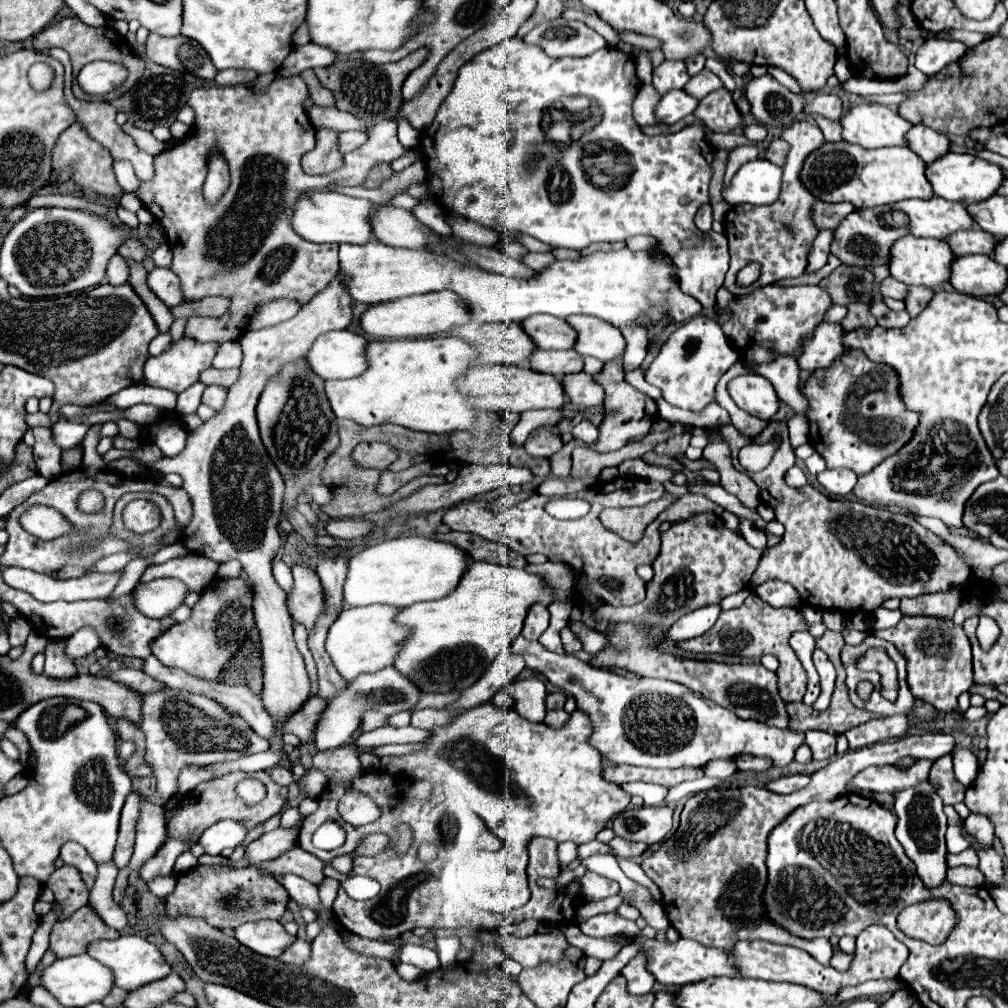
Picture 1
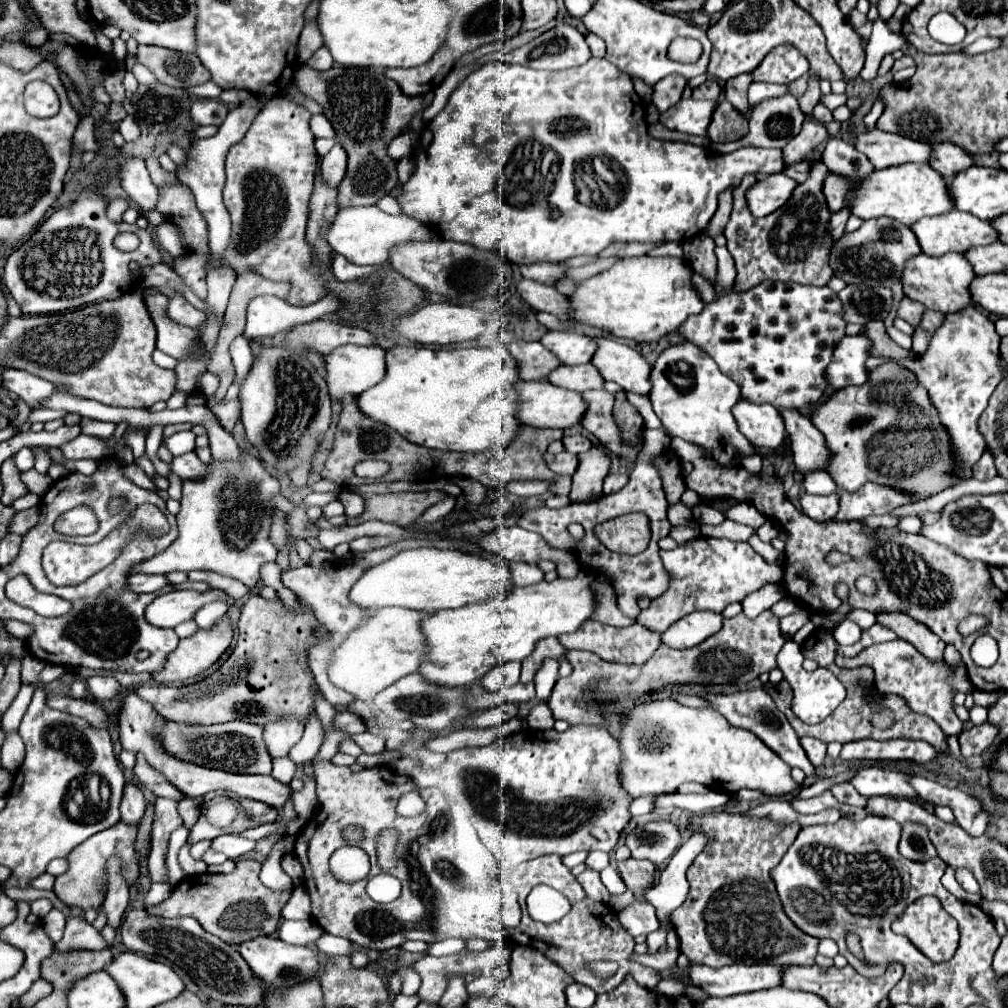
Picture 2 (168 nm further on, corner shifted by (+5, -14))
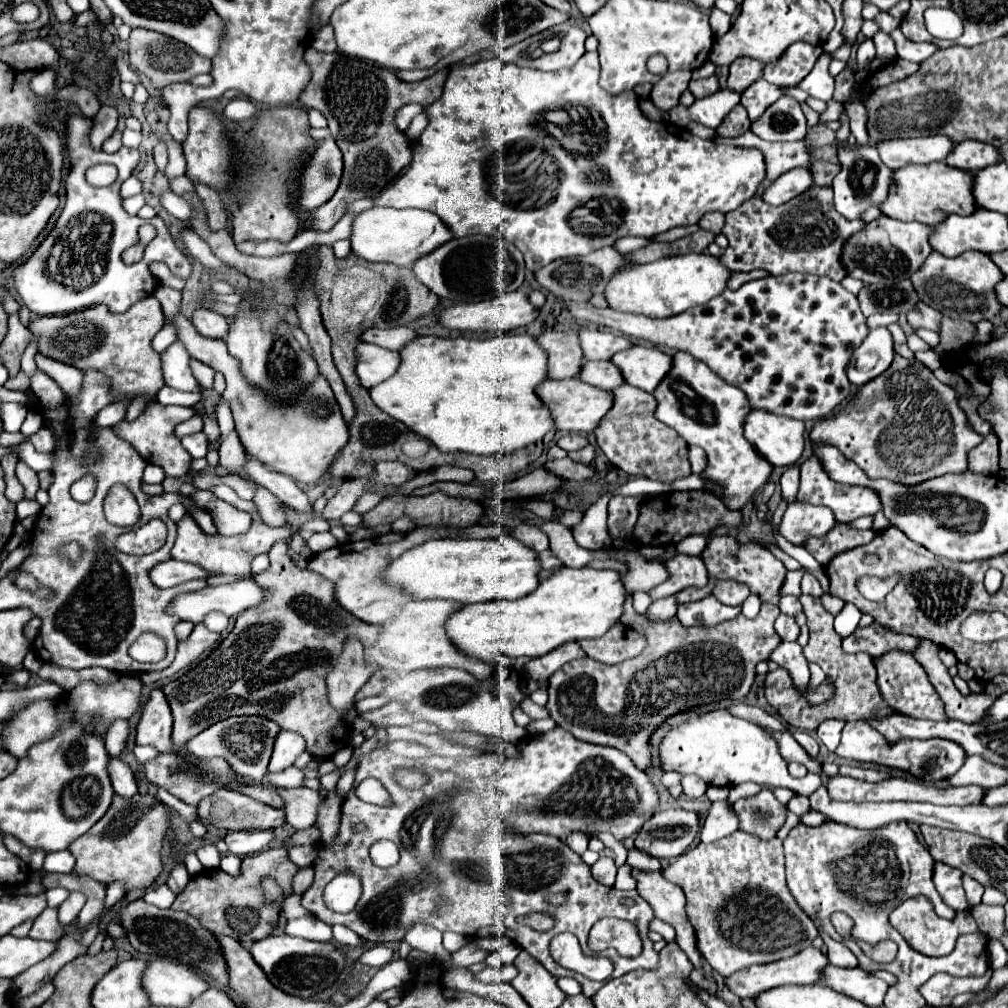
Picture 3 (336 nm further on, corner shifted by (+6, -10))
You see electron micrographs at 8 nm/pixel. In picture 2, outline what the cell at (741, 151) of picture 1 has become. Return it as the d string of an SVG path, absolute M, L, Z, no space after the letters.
M821 159L811 161L809 177L807 181L799 183L789 201L779 207L775 213L757 219L749 213L745 203L745 193L757 178L753 174L745 175L743 181L733 189L733 209L731 219L725 227L727 237L727 249L731 257L735 259L737 267L737 279L735 279L735 291L749 291L757 287L761 281L793 281L801 285L825 285L833 271L829 267L829 249L831 249L831 237L827 235L829 217L827 203L821 193L823 175L827 173L827 167L821 163Z

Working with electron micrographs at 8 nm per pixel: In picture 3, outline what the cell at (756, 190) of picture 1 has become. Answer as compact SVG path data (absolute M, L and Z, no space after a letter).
M798 167L794 171L788 171L786 175L782 175L782 179L776 179L774 183L770 183L762 195L762 199L766 199L766 203L770 205L782 205L790 199L794 199L796 195L802 195L804 191L808 191L814 185L812 173L808 167Z

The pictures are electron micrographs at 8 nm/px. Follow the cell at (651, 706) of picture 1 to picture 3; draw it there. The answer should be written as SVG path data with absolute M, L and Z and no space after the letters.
M718 709L700 717L692 717L680 729L670 731L662 745L660 757L664 771L678 771L682 775L698 775L706 783L732 787L744 781L758 783L762 787L788 787L798 795L810 797L820 787L818 775L806 775L796 779L788 773L788 761L780 755L776 739L762 727L730 715L726 709Z

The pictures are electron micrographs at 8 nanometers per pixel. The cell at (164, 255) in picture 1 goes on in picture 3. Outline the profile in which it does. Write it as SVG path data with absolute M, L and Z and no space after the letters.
M218 403L218 407L216 407L216 413L218 413L218 425L220 425L220 431L222 431L222 435L220 435L220 439L216 441L216 449L220 447L220 443L222 443L222 439L230 433L230 431L234 431L234 423L232 423L232 415L230 415L230 409L226 407L226 403Z

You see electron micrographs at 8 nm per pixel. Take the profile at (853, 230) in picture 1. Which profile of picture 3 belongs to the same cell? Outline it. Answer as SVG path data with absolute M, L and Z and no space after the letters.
M882 215L876 221L868 223L864 231L852 235L846 241L846 247L842 251L842 265L850 277L864 283L882 283L882 279L908 279L932 253L928 241L932 233L934 227L926 227L924 223L902 223L898 219Z

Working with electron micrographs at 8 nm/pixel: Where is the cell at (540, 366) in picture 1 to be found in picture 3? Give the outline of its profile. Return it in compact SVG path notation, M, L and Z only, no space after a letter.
M586 361L578 377L584 383L590 383L602 389L616 389L624 383L622 371L612 361Z

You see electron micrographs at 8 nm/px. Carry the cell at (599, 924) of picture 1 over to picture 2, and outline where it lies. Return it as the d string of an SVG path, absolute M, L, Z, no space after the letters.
M689 961L687 973L691 985L703 989L711 997L729 997L779 985L779 965L725 965L709 967L703 963Z

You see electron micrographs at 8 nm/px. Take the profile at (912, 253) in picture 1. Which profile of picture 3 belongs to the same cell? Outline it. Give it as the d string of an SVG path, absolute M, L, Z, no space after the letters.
M932 251L926 263L910 279L926 305L942 313L946 311L946 317L952 319L962 319L968 323L978 323L982 319L992 321L1004 309L994 291L996 283L1004 279L1004 273L986 253L980 251L968 251L966 255L958 255L952 259Z

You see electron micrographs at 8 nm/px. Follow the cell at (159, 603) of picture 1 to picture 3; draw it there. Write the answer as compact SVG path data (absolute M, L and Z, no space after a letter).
M240 579L220 587L204 587L196 593L178 595L170 613L178 615L182 621L200 623L208 613L220 611L226 617L240 615L242 611L256 607L264 601L266 589L258 587L254 579Z

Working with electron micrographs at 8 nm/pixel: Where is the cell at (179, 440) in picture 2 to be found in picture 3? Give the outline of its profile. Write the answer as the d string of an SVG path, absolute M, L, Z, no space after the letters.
M194 415L192 419L182 421L182 423L176 427L176 435L178 435L178 437L184 437L184 435L190 435L190 433L196 433L196 431L202 431L202 417L200 417L200 415Z

